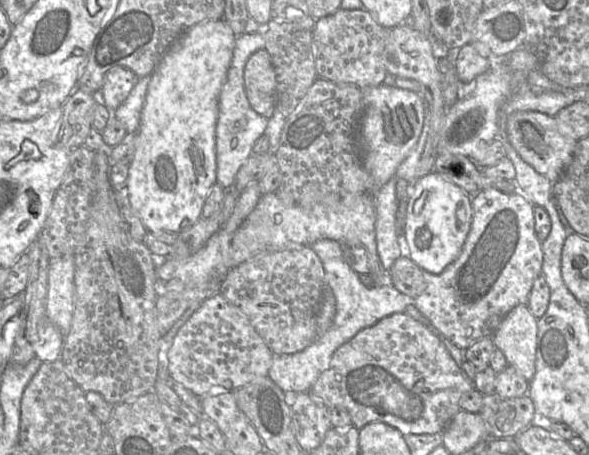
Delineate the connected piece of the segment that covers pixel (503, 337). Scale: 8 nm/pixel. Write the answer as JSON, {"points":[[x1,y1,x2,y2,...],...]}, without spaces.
{"points":[[527,304,513,308,493,334,495,347,505,356,525,380,530,382,536,372,538,319,530,312]]}

